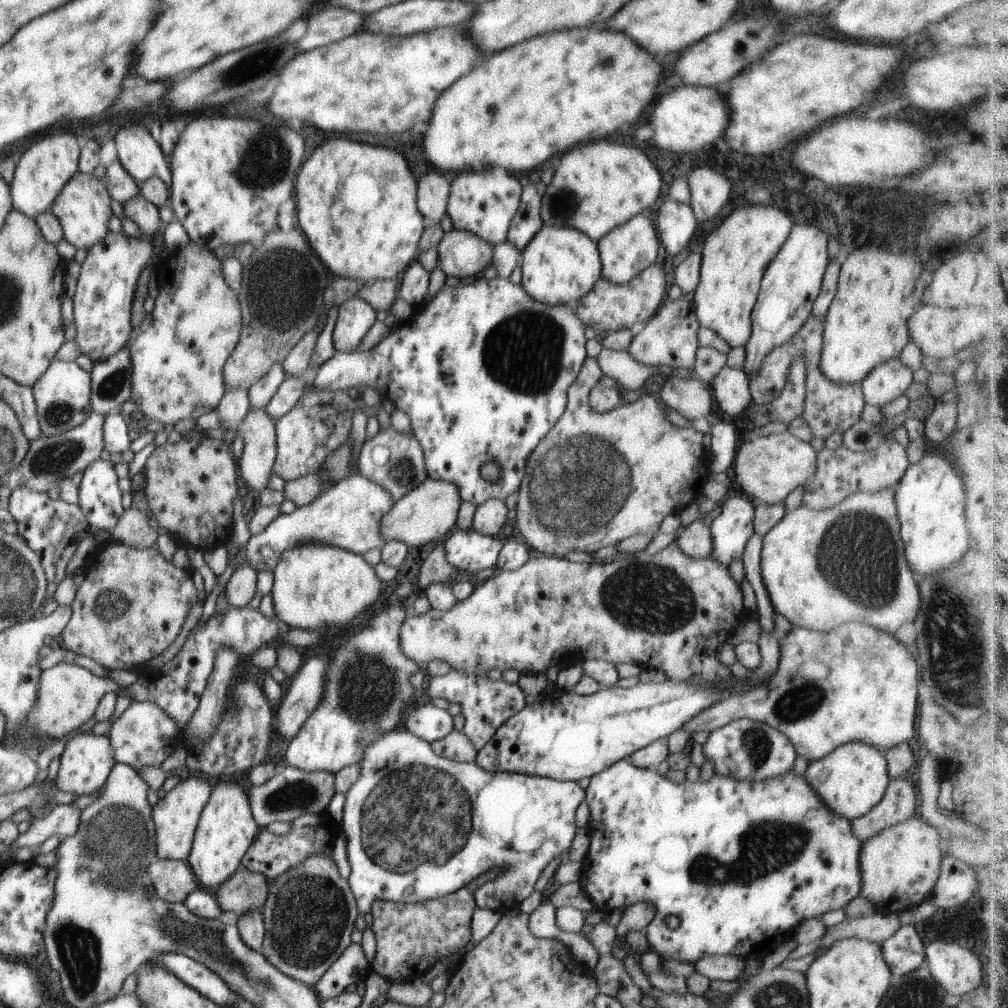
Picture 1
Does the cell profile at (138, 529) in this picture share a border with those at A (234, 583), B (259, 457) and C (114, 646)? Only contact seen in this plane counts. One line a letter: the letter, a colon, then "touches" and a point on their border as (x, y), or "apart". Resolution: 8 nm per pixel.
A: apart
B: apart
C: touches (131, 545)

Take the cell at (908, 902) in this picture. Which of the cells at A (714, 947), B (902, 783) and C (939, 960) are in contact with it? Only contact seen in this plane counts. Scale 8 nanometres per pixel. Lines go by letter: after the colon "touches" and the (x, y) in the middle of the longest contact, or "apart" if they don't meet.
A: touches (860, 868)
B: touches (889, 827)
C: apart

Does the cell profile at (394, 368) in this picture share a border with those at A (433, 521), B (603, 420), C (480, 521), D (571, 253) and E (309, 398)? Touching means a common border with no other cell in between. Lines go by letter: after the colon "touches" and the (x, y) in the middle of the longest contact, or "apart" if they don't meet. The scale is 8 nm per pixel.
A: touches (450, 482)
B: touches (553, 425)
C: touches (489, 499)
D: touches (543, 302)
E: touches (328, 390)

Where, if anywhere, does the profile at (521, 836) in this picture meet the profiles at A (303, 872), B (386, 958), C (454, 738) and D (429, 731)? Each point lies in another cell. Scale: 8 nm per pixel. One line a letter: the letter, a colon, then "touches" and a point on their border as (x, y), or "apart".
A: touches (353, 895)
B: touches (447, 893)
C: touches (448, 758)
D: touches (419, 737)

